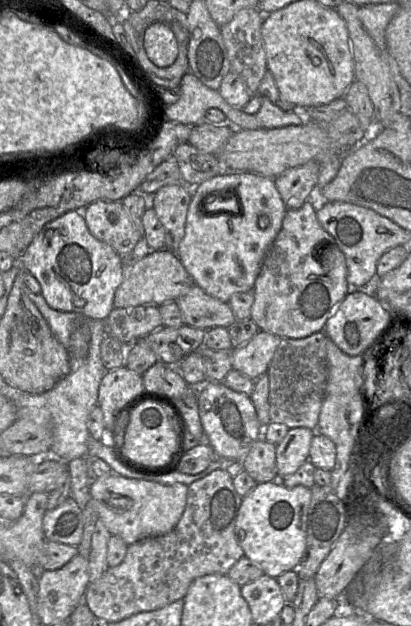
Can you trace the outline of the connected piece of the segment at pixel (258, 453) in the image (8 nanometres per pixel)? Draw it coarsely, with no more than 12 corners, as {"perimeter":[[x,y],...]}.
{"perimeter":[[261,438],[242,461],[257,484],[277,477],[275,447]]}

